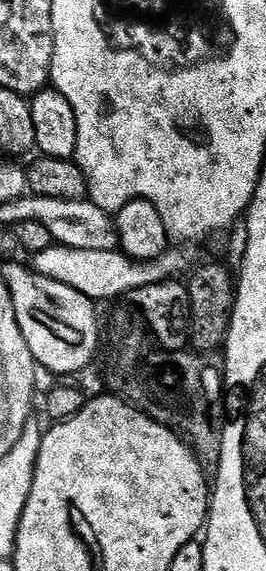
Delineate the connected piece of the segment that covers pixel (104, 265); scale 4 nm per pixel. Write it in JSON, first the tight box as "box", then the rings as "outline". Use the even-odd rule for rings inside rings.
{"box":[34,244,188,300],"outline":[[[53,244],[46,252],[35,255],[34,269],[37,274],[58,280],[62,284],[82,292],[87,298],[93,300],[120,298],[123,294],[124,297],[130,296],[138,288],[146,288],[150,284],[167,282],[180,276],[180,273],[188,266],[188,258],[180,250],[183,249],[168,248],[156,259],[136,261],[119,249],[94,252]]]}

